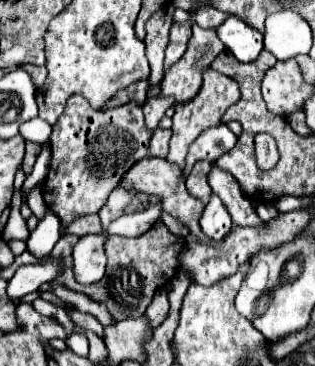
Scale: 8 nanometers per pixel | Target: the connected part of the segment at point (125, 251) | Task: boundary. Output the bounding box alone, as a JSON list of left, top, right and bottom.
[52,219,184,321]

